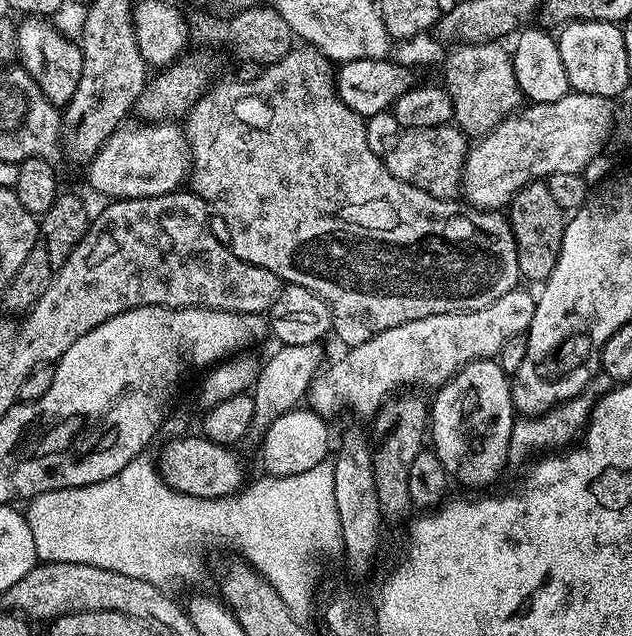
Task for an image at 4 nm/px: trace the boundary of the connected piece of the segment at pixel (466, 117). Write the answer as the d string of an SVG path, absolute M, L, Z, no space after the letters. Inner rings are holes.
M496 42L496 56L492 56L488 70L478 69L472 74L464 70L462 80L454 80L454 70L446 77L447 89L451 91L454 104L453 121L467 137L485 137L490 130L494 130L506 117L515 113L523 103L524 95L516 80L513 59L509 51ZM502 54L502 56L498 56ZM522 101L522 103L520 103Z

